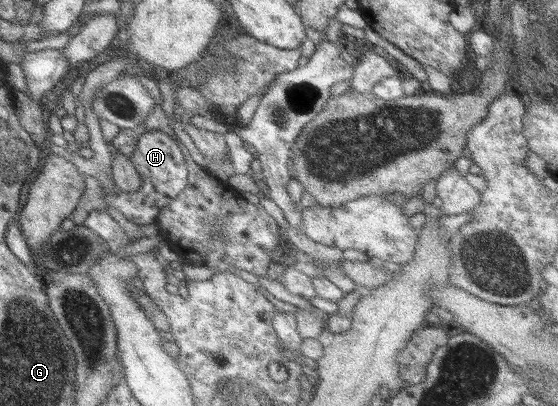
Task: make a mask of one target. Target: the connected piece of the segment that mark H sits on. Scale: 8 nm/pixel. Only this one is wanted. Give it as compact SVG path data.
M151 130L141 134L134 148L129 161L141 178L140 186L136 190L124 192L112 184L109 189L101 188L101 199L105 206L117 210L126 220L139 226L146 226L154 223L159 212L187 185L187 168L184 168L184 158L178 150L174 137L163 132Z

